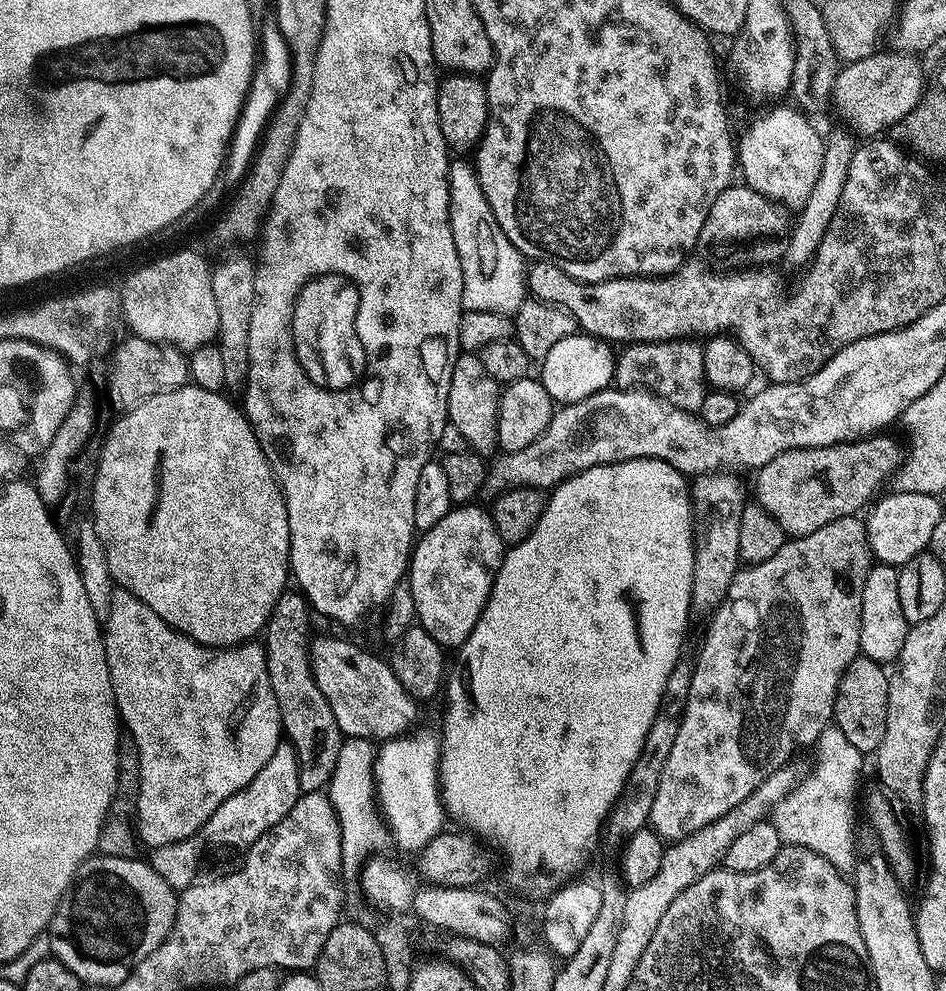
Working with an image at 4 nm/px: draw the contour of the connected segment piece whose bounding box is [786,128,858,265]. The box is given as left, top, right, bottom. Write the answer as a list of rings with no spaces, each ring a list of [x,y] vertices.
[[[836,128],[832,133],[827,133],[822,154],[822,171],[818,174],[818,182],[814,182],[814,190],[810,190],[810,198],[806,198],[791,227],[792,237],[786,245],[787,259],[790,258],[794,263],[803,265],[811,261],[816,253],[822,234],[826,234],[826,226],[830,226],[830,218],[834,218],[842,202],[842,189],[846,186],[846,178],[850,174],[850,161],[854,159],[857,147],[858,140],[844,128]]]

